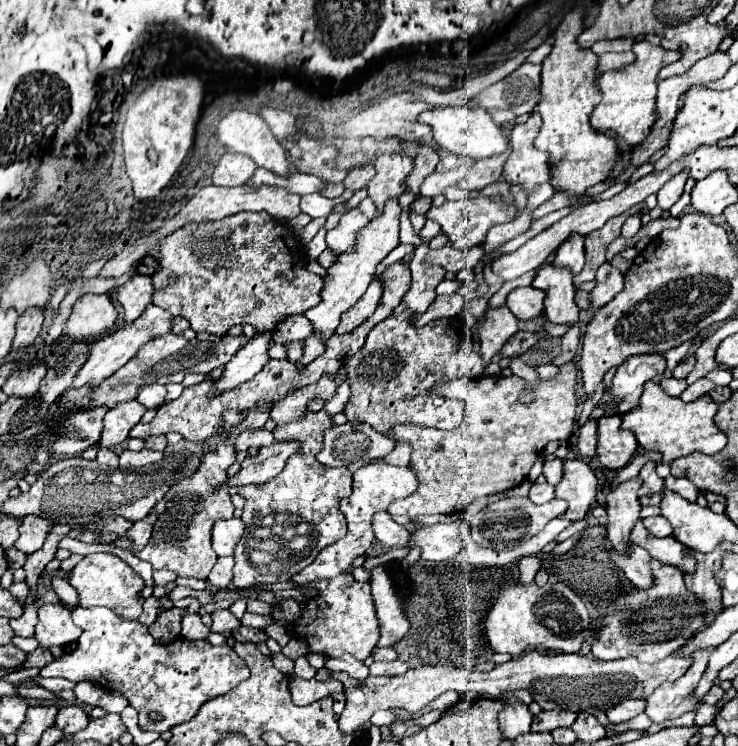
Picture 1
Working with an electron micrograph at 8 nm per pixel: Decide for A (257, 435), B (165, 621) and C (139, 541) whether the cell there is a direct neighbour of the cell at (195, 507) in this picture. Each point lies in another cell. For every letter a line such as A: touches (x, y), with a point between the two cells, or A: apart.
A: touches (241, 432)
B: apart
C: touches (151, 532)

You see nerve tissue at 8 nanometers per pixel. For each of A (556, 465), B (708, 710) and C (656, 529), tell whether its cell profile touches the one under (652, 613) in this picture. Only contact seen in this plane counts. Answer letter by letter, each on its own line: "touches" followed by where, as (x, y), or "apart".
A: apart
B: apart
C: apart

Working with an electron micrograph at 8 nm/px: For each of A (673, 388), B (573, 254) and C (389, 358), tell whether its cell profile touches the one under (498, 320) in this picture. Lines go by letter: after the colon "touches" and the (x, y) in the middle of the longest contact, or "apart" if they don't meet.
A: apart
B: apart
C: touches (482, 359)

